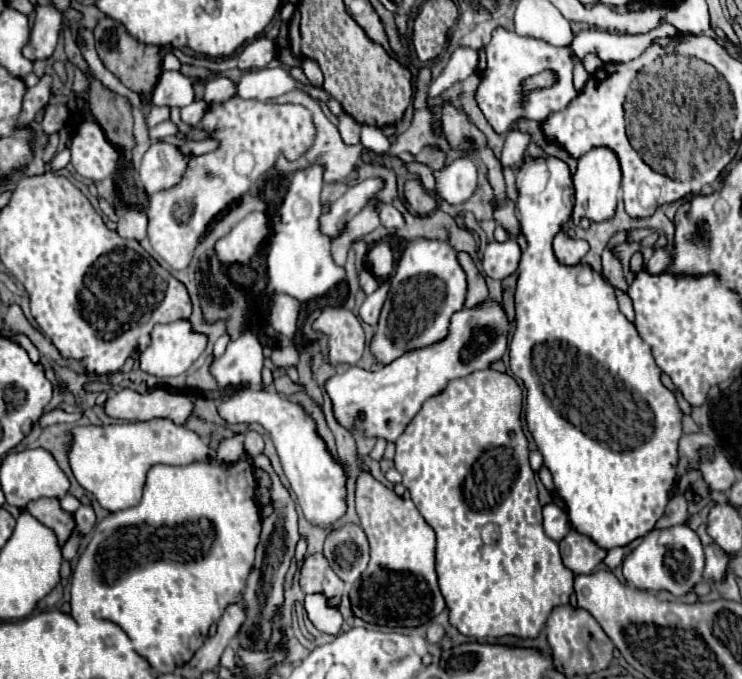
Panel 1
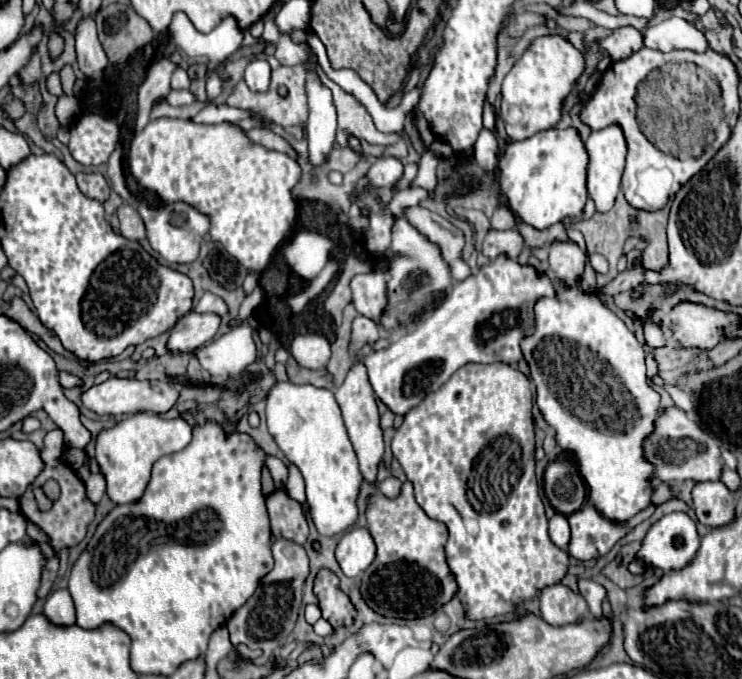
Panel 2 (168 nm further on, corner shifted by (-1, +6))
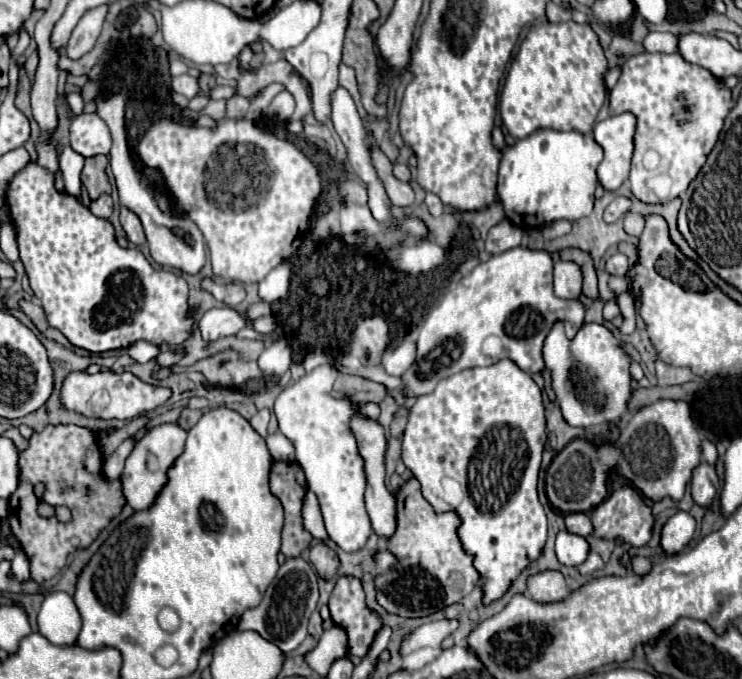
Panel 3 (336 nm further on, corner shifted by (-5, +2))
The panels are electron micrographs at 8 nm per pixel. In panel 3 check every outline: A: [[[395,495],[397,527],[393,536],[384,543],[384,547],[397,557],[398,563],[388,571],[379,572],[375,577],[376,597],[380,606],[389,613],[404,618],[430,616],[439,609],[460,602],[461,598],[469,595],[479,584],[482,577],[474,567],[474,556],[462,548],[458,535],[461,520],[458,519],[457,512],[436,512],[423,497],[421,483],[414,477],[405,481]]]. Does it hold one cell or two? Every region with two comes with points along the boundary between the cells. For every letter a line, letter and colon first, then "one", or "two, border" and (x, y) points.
A: one

